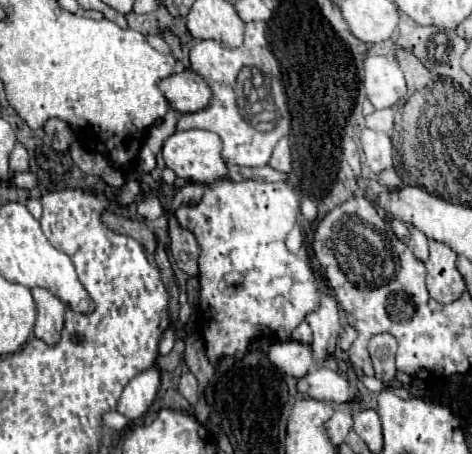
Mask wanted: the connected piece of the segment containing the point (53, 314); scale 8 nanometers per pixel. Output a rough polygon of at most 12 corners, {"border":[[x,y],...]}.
{"border":[[31,289],[35,337],[61,339],[65,305],[47,289]]}

